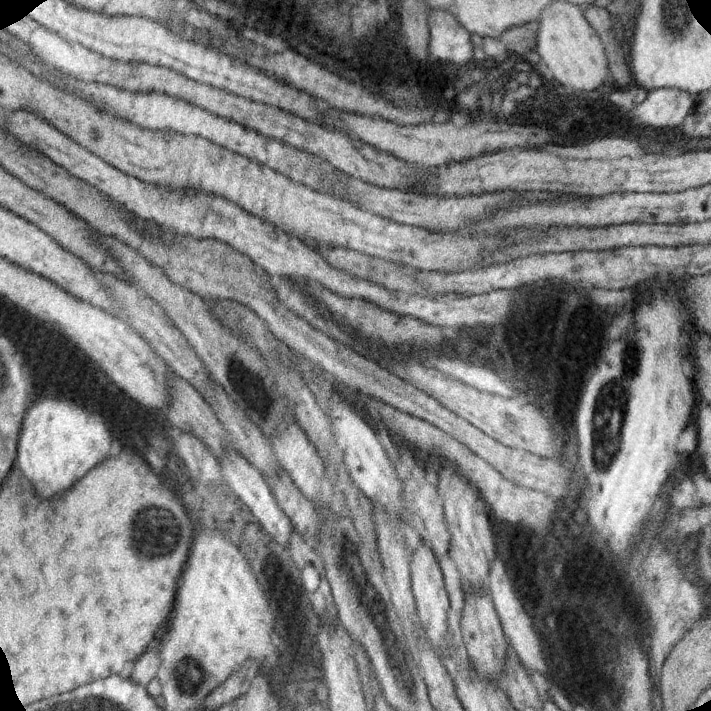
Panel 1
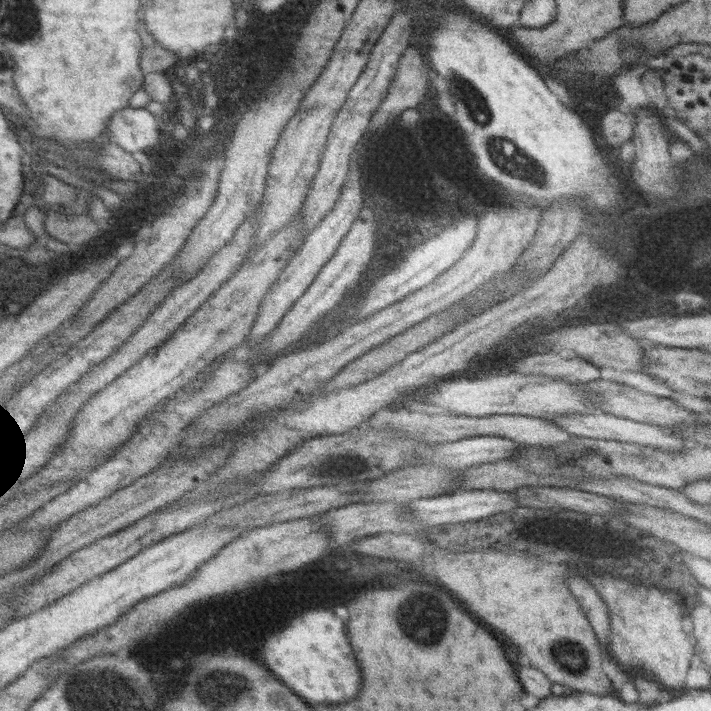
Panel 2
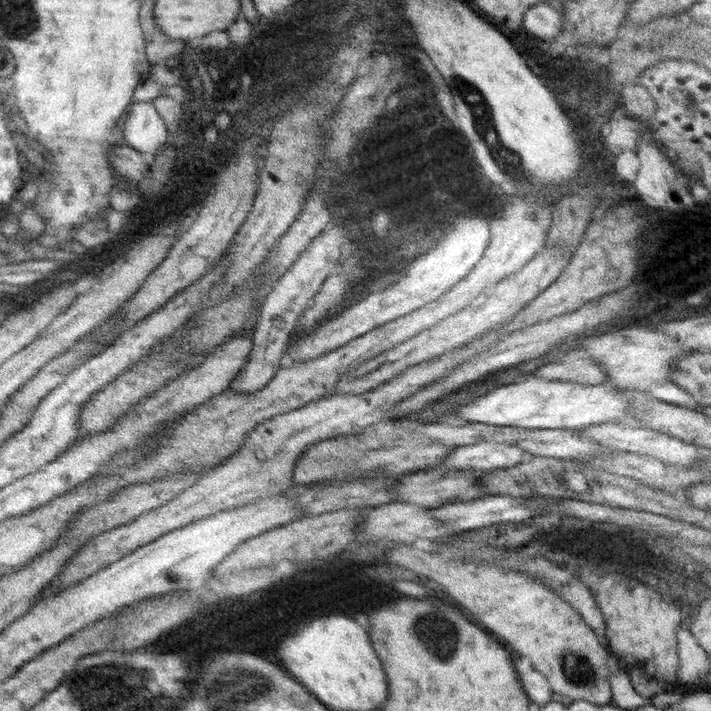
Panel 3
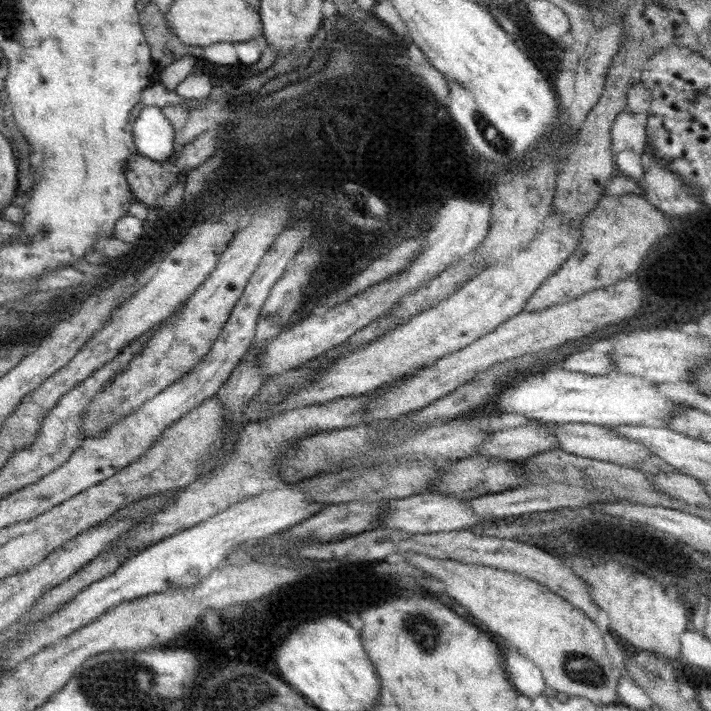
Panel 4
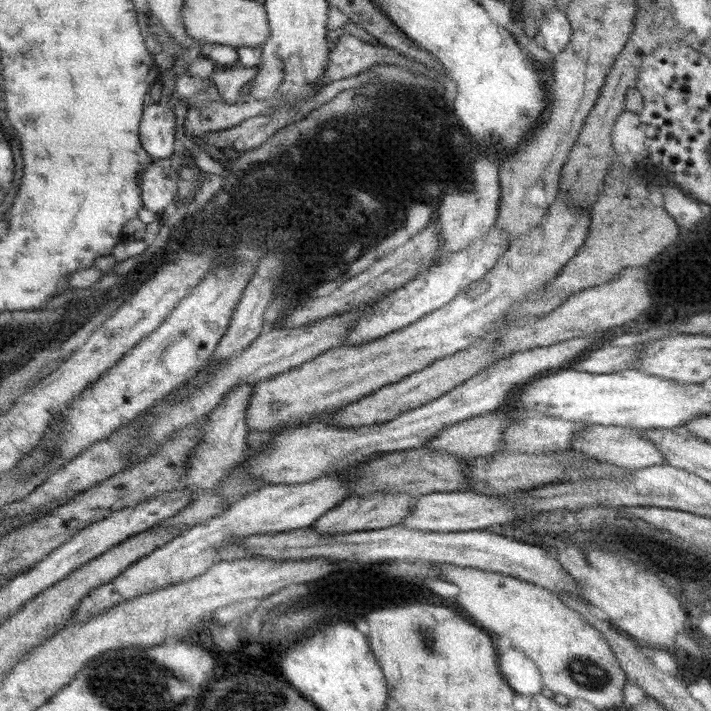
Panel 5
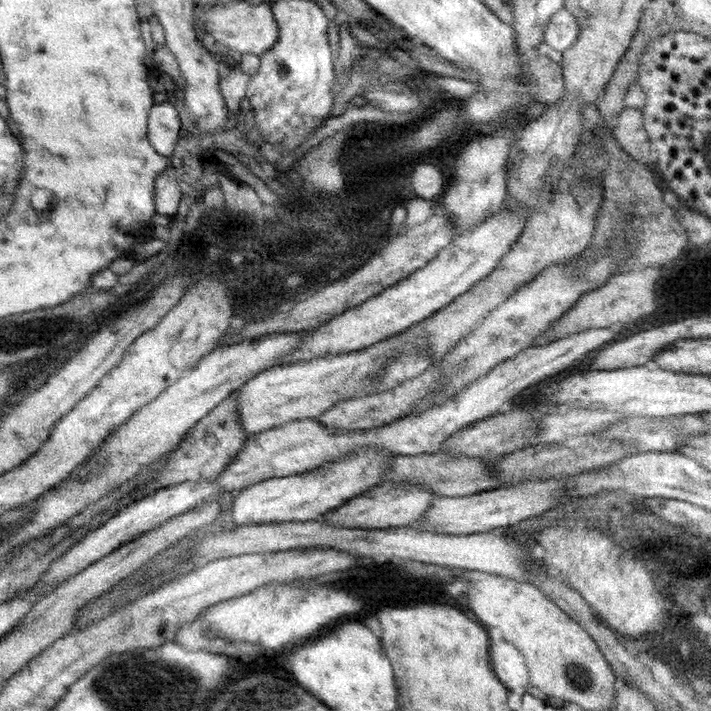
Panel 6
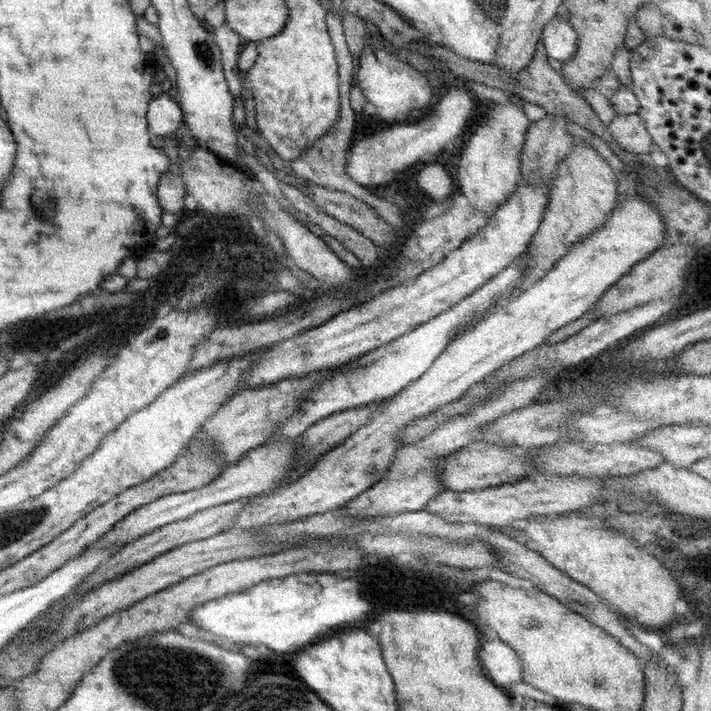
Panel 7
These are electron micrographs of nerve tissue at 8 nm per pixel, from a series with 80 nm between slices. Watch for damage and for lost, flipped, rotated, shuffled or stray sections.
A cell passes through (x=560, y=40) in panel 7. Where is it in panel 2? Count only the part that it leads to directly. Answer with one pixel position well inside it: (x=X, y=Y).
(x=540, y=11)

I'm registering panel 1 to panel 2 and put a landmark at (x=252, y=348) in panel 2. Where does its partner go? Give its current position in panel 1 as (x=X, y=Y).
(x=309, y=260)

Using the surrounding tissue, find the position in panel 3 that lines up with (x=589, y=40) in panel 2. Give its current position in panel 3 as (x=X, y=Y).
(x=586, y=49)

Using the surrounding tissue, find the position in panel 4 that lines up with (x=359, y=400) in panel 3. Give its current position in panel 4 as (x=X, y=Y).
(x=359, y=394)

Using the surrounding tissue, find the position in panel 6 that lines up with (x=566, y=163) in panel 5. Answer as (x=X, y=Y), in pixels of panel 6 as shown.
(x=568, y=163)

